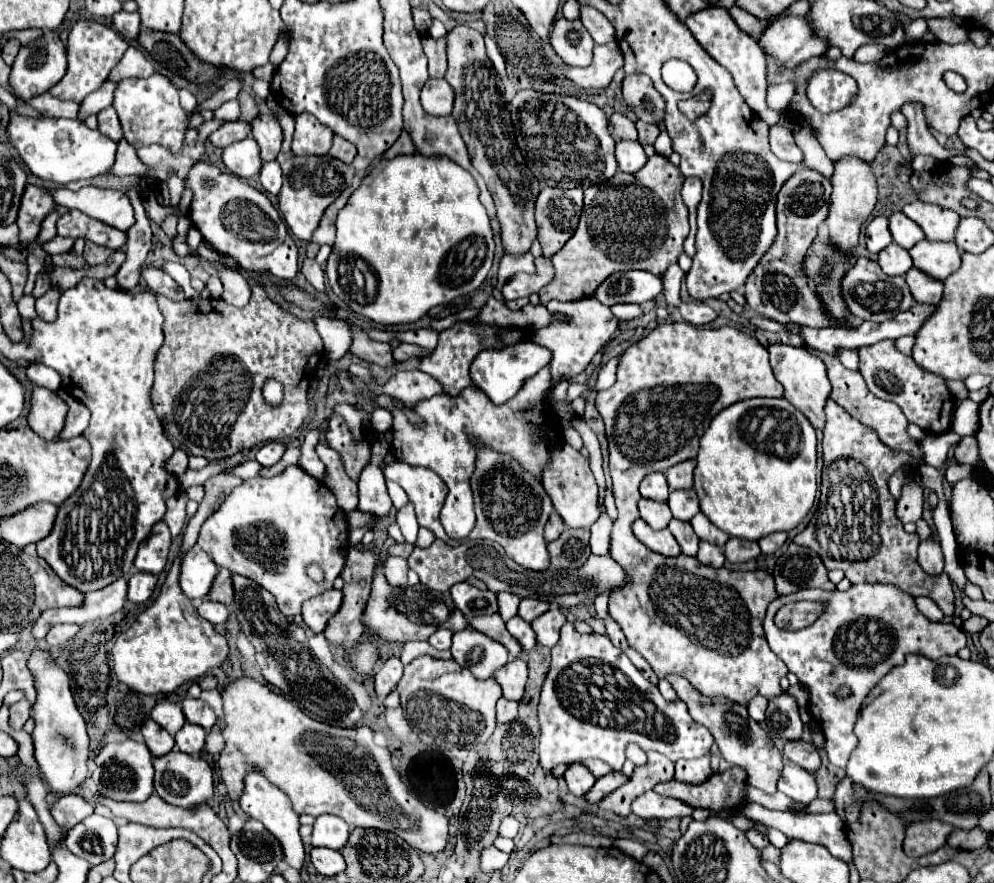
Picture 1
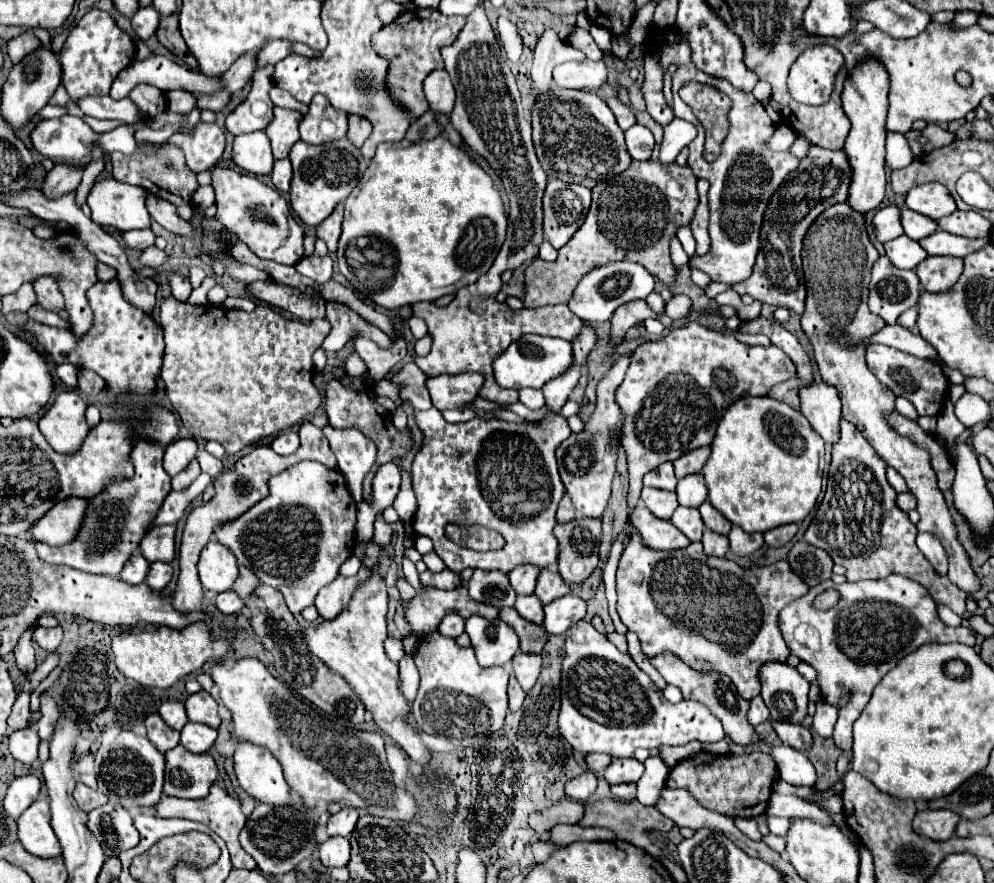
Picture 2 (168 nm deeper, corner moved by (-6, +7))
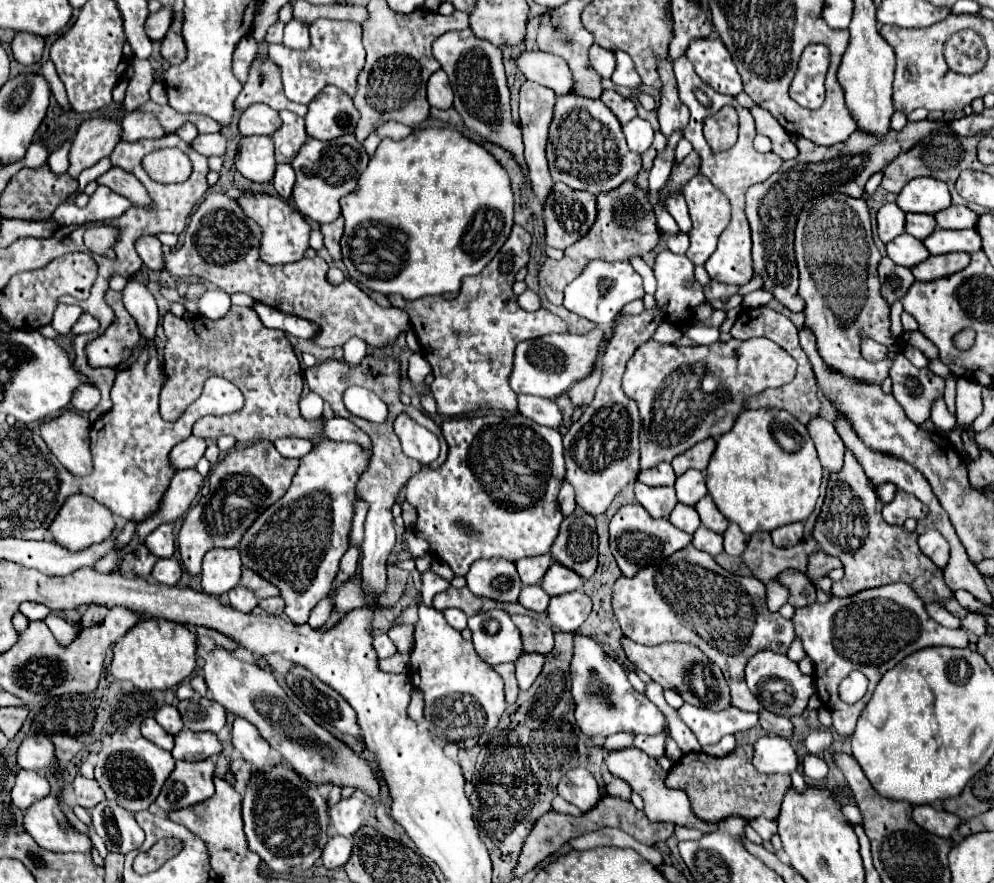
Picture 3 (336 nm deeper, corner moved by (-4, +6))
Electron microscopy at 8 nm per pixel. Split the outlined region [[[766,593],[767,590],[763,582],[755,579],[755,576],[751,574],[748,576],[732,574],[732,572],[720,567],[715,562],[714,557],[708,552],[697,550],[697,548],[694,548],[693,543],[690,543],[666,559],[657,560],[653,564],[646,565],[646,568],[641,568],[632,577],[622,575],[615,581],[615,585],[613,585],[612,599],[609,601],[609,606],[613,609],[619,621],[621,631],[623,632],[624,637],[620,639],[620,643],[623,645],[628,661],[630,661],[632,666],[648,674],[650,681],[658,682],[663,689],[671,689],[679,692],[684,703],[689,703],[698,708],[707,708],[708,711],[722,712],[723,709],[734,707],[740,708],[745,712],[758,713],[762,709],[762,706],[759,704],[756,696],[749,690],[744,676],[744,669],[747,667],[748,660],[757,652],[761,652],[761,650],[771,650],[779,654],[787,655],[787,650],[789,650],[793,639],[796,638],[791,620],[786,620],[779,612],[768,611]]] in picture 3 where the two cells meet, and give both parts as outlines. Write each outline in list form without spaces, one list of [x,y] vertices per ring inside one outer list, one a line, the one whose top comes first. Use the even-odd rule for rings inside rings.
[[[690,543],[685,546],[685,548],[678,550],[678,552],[673,553],[672,556],[667,557],[666,559],[657,560],[657,562],[653,562],[653,564],[646,565],[646,568],[641,568],[641,570],[638,570],[632,577],[622,575],[615,581],[615,585],[613,585],[612,599],[609,601],[609,606],[613,609],[613,612],[619,621],[624,637],[634,640],[636,644],[656,646],[658,644],[674,642],[689,643],[689,645],[694,645],[696,648],[699,648],[701,652],[706,654],[711,662],[714,662],[715,665],[719,666],[719,669],[722,670],[723,676],[727,679],[728,688],[730,689],[732,707],[740,708],[745,712],[758,713],[760,709],[762,709],[762,706],[759,704],[759,700],[756,699],[756,696],[749,690],[744,676],[744,669],[747,667],[748,660],[757,652],[761,652],[761,650],[771,650],[773,652],[778,652],[779,654],[787,655],[787,650],[789,650],[793,639],[796,638],[793,622],[791,622],[791,620],[786,620],[779,612],[768,611],[766,593],[767,590],[766,587],[764,587],[763,582],[760,582],[759,579],[755,579],[755,576],[752,576],[751,574],[748,576],[732,574],[732,572],[720,567],[719,564],[715,562],[714,557],[708,552],[697,550],[697,548],[694,548],[693,543]]]
[[[626,637],[620,639],[620,643],[632,666],[648,674],[650,681],[658,682],[663,689],[679,692],[684,703],[707,708],[712,712],[722,712],[723,709],[732,707],[730,689],[722,670],[694,645],[671,642],[645,646]]]

